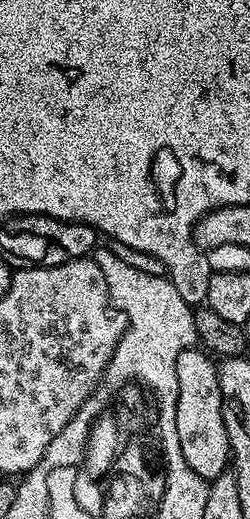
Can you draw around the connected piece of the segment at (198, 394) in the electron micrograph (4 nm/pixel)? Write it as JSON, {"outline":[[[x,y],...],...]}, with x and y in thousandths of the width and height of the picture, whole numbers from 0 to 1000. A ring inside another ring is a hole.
{"outline":[[[748,671],[704,686],[704,832],[720,838],[720,871],[736,871],[736,886],[752,886],[752,902],[784,909],[784,917],[852,925],[912,906],[928,890],[912,832],[896,825],[896,794],[880,763],[880,732],[860,692],[820,672]]]}

